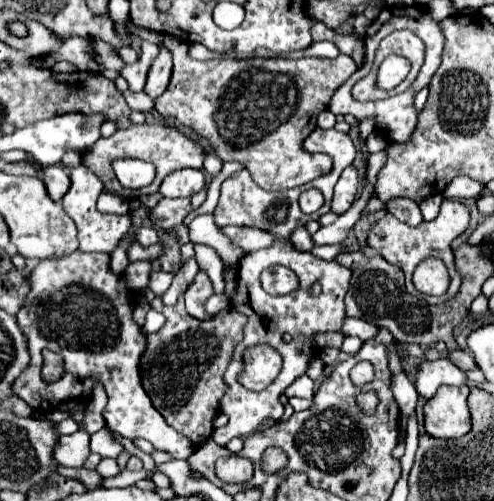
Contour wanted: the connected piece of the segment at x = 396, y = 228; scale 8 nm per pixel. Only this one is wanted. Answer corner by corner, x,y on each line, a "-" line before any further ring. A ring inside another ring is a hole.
444,199
438,217
432,219
432,221
422,221
418,227
410,227
410,225
406,225
406,223
400,223
394,215
388,213
384,219
380,219
380,221
372,227
372,231
370,231
370,235
368,235
368,245
370,245
372,249
376,249
388,263
392,263
392,265
396,265
396,267
400,267
400,269
404,271
405,287
408,293
416,295
418,299
424,299
429,305
435,305
439,304
440,301
446,301
446,299
454,297
456,291
458,291
458,287
460,287
462,283
462,276
456,271
455,257
454,254
451,253
451,245
452,241
454,241
458,235
462,235
462,233
468,229
468,225
470,225
470,211
468,211
468,207
466,207
464,203
460,203
460,201
-
426,257
438,257
438,259
442,259
442,261
446,263
446,267
448,267
450,287
448,287
446,295
442,295
442,297
438,297
438,299
426,297
426,295
417,292
416,289
414,289
414,285
412,285
412,271
414,271
414,269
418,267
418,263
422,263
422,259
426,259

